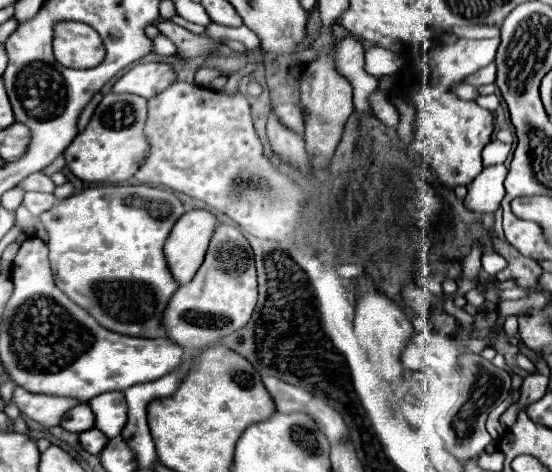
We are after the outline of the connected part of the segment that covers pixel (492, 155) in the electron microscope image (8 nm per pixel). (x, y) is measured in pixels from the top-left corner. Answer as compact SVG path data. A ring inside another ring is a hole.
M492 140L484 152L482 152L482 158L484 158L484 164L496 164L496 162L504 162L506 156L510 152L510 144L504 144L500 140Z

